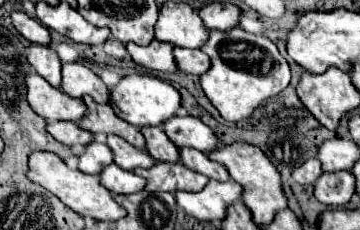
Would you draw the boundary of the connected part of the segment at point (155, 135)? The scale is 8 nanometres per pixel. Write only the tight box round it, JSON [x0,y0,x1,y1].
[141,127,179,163]

